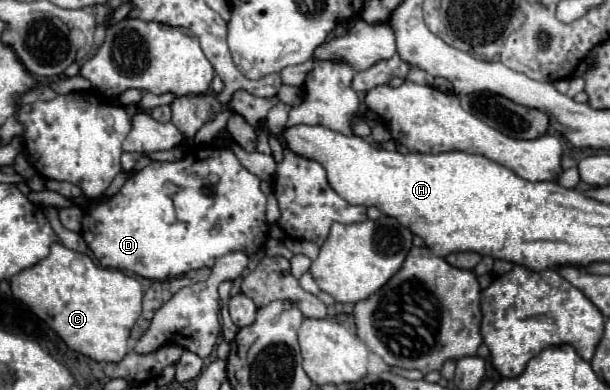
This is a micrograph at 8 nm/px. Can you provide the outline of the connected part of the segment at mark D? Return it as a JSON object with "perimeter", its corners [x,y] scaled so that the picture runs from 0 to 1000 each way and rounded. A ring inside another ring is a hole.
{"perimeter":[[[339,379],[334,408],[330,408],[330,397],[325,400],[321,408],[303,397],[300,413],[287,418],[244,418],[221,454],[208,459],[192,500],[139,546],[133,603],[169,685],[211,695],[238,715],[270,721],[293,710],[313,690],[349,685],[349,674],[372,649],[398,644],[411,659],[431,633],[431,623],[438,618],[441,577],[434,562],[438,505],[425,485],[425,454],[408,444],[375,382]]]}

